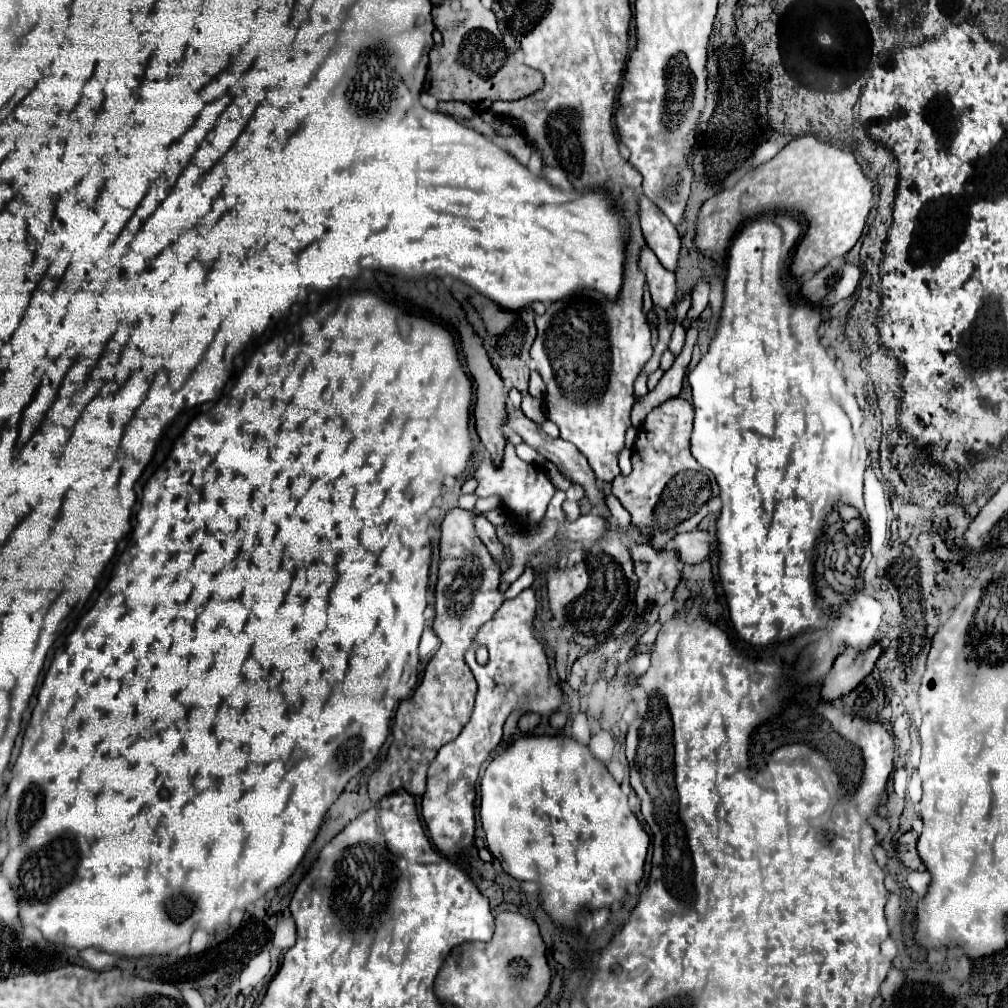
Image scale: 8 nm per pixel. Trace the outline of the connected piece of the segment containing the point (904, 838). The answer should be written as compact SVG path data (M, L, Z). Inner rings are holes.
M914 830L902 834L898 838L898 844L896 844L896 856L898 856L898 860L900 860L902 866L906 866L910 870L920 870L922 872L926 868L924 868L920 856L916 852L916 842L918 842L918 834Z

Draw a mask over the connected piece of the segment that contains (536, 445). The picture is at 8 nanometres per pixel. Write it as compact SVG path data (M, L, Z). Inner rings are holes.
M512 404L506 406L506 414L508 414L506 426L510 426L516 434L520 434L522 440L524 440L528 446L532 446L536 452L540 452L544 458L548 458L550 462L554 462L554 464L558 466L558 470L560 470L562 474L566 474L574 484L580 484L580 486L586 490L586 498L592 502L592 506L604 506L604 492L602 492L600 486L596 484L596 478L594 478L592 468L588 466L588 460L578 452L578 448L574 448L570 442L566 442L566 440L562 440L562 438L550 438L548 434L544 434L544 432L540 430L540 426L538 426L536 422L532 422L530 418L526 418L526 416L522 414L522 410L514 408Z

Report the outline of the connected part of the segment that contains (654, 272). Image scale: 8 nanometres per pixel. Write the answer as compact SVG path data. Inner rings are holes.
M644 246L640 252L640 270L646 274L646 282L648 282L648 290L652 294L652 300L656 306L660 308L668 308L674 304L676 300L676 280L674 280L674 272L666 270L656 254Z

